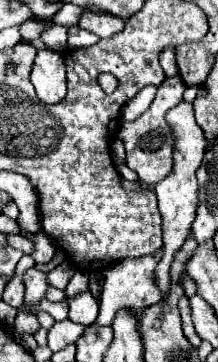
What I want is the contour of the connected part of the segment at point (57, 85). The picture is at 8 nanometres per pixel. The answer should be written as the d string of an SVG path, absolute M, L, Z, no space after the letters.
M42 49L32 67L32 85L44 103L58 103L66 95L66 65L64 53Z

